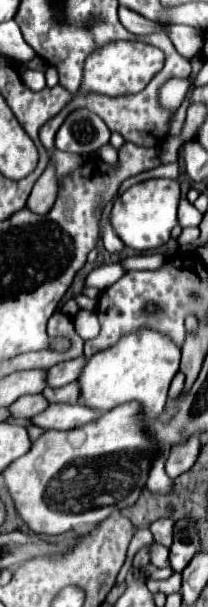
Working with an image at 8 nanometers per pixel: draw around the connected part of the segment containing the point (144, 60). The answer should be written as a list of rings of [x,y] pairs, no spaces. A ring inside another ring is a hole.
[[[111,42],[103,48],[97,48],[85,62],[85,78],[83,90],[97,92],[107,96],[121,96],[121,94],[135,94],[143,90],[161,68],[163,68],[163,52],[155,46],[143,42]]]

